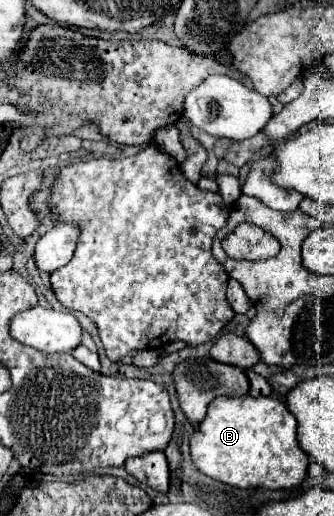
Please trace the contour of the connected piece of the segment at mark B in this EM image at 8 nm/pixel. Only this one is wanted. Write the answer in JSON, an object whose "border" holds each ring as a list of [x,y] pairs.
{"border":[[[274,396],[214,398],[208,406],[206,418],[202,420],[202,424],[198,424],[198,428],[192,434],[190,454],[200,472],[234,488],[292,488],[304,480],[308,468],[308,456],[296,442],[296,418],[290,414],[286,404]]]}

